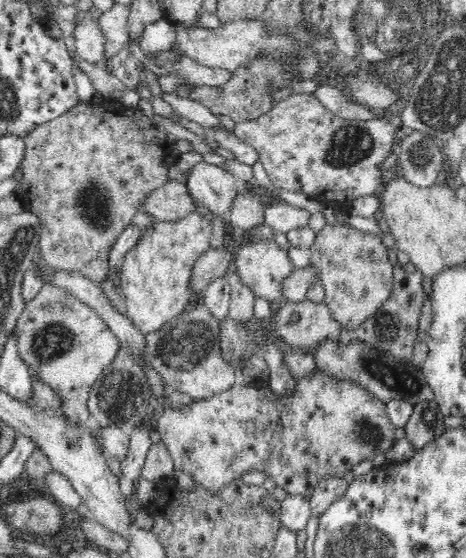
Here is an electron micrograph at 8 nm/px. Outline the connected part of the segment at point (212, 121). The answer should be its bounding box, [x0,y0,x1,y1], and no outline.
[162,93,222,131]

